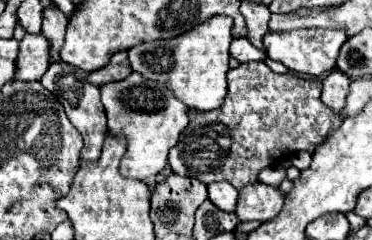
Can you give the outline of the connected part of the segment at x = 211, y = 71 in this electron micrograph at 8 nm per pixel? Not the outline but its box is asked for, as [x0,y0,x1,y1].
[128,16,234,110]

